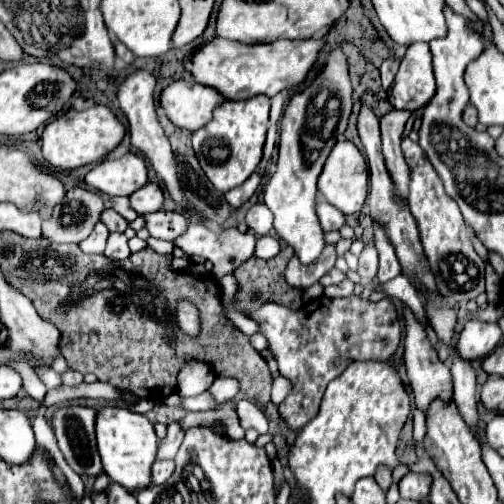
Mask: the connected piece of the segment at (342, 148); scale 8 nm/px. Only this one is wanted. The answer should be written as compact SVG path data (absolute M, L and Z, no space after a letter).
M338 140L332 148L326 166L318 178L318 190L342 214L356 214L362 210L368 196L368 166L360 150L350 140Z

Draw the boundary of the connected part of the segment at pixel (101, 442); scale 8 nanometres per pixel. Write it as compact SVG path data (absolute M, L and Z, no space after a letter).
M126 406L104 408L96 418L96 438L104 472L112 482L124 486L130 494L152 486L152 464L156 462L158 438L154 424L144 414L132 412Z

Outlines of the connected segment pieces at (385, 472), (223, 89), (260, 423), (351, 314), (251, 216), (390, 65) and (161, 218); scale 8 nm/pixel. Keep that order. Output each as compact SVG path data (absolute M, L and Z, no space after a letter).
M380 466L380 470L376 472L376 482L378 482L378 486L382 488L382 492L388 492L388 488L390 488L390 484L392 484L392 470L388 470L386 466Z
M216 36L212 42L206 42L200 48L196 48L192 56L188 58L188 62L184 60L184 70L192 74L194 82L218 90L228 100L246 100L256 94L274 96L280 90L288 90L304 82L322 46L324 46L324 40L276 40L272 44L240 44L240 42L232 42L232 40L224 40Z
M242 399L241 401L241 415L240 422L244 430L253 427L260 435L268 432L268 420L262 410L256 405L256 403Z
M356 294L348 298L322 296L306 302L298 310L266 300L260 308L244 310L242 314L258 324L258 334L266 338L268 350L278 362L280 376L292 382L292 390L278 404L278 412L294 434L300 434L308 420L318 414L322 394L332 378L356 360L388 360L402 338L400 316L388 298L370 302Z
M264 202L254 204L248 214L246 214L246 224L248 228L258 234L258 236L266 236L268 232L272 232L274 228L274 216L270 212L270 208Z
M384 60L384 64L380 66L380 74L382 74L382 88L388 90L388 86L392 84L396 72L398 72L398 60Z
M158 210L152 214L146 214L146 228L154 238L170 240L176 238L176 234L184 232L184 226L188 226L186 218L180 212L170 212L170 210Z

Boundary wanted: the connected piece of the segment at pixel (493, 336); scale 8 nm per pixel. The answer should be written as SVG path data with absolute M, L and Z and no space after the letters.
M468 320L458 338L458 352L462 358L476 360L490 354L500 340L502 340L502 330L498 324Z

